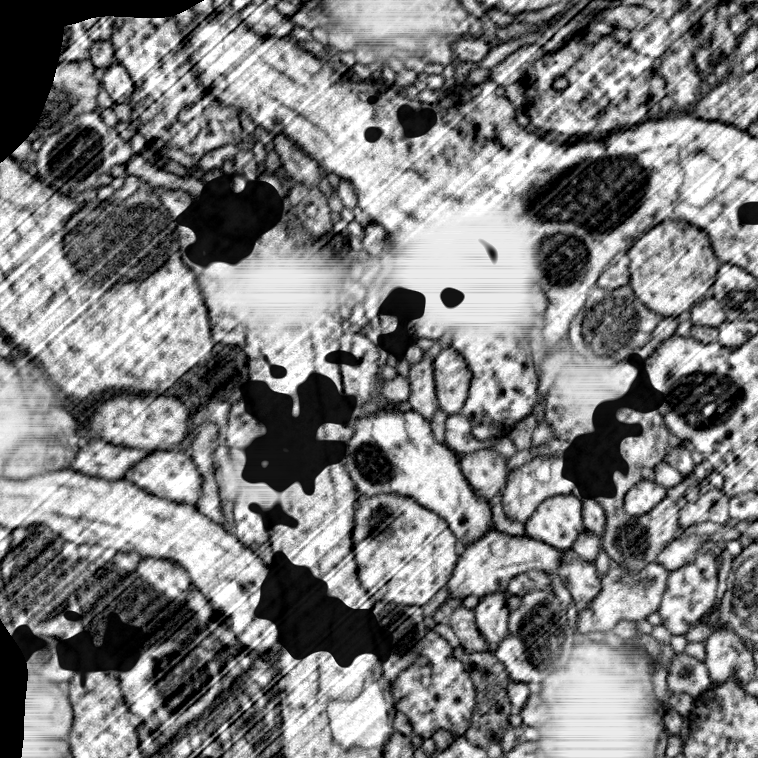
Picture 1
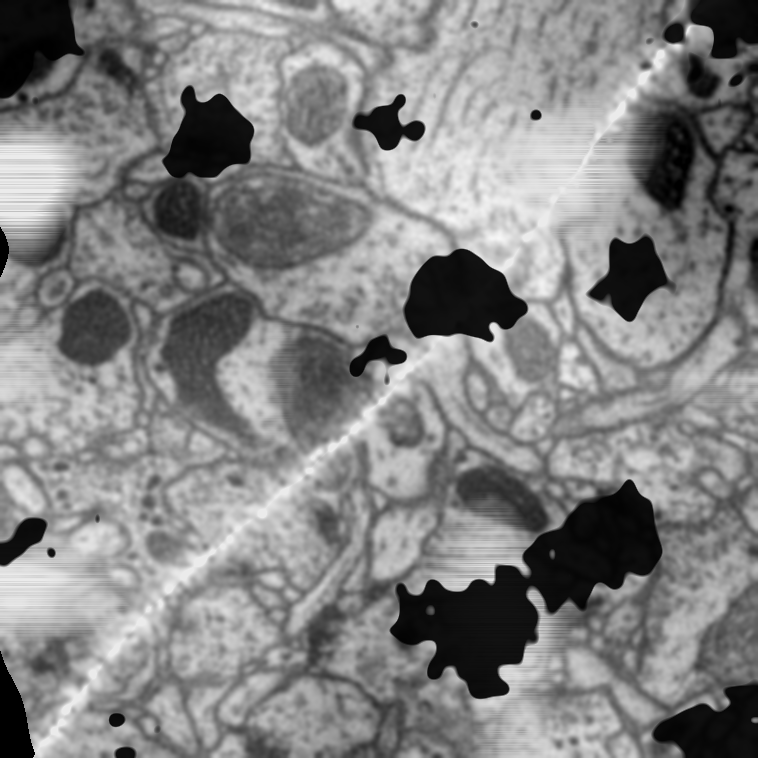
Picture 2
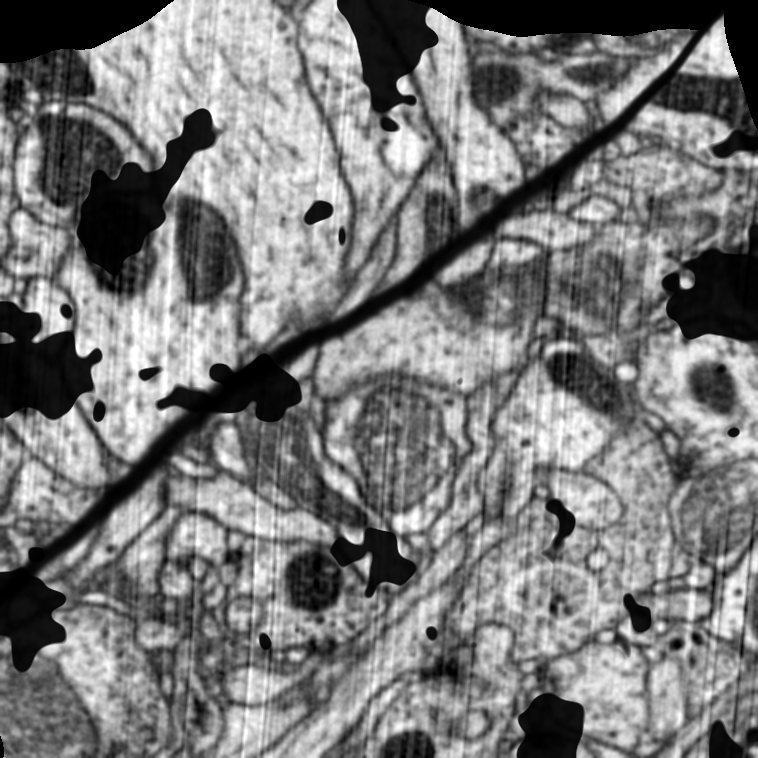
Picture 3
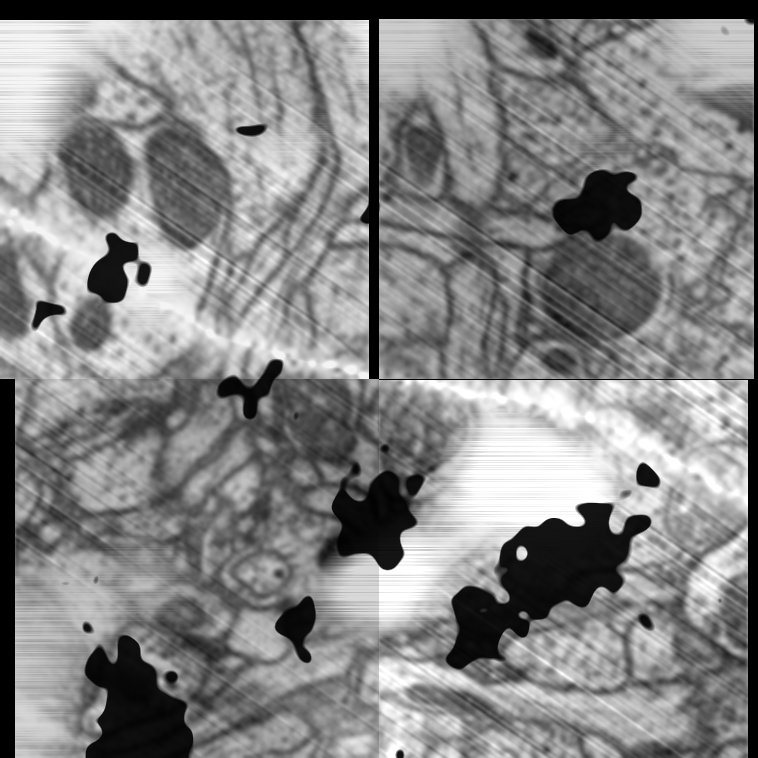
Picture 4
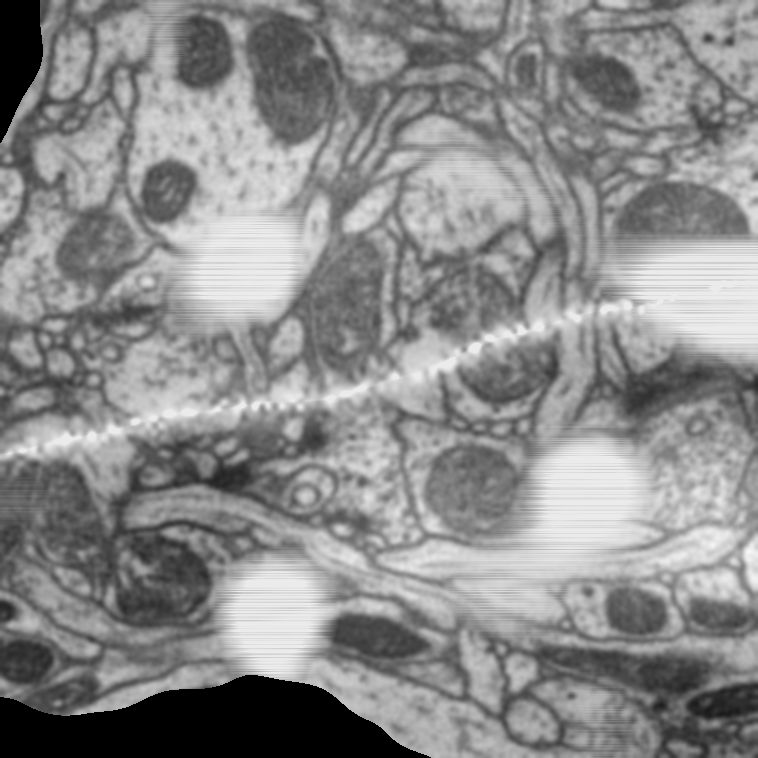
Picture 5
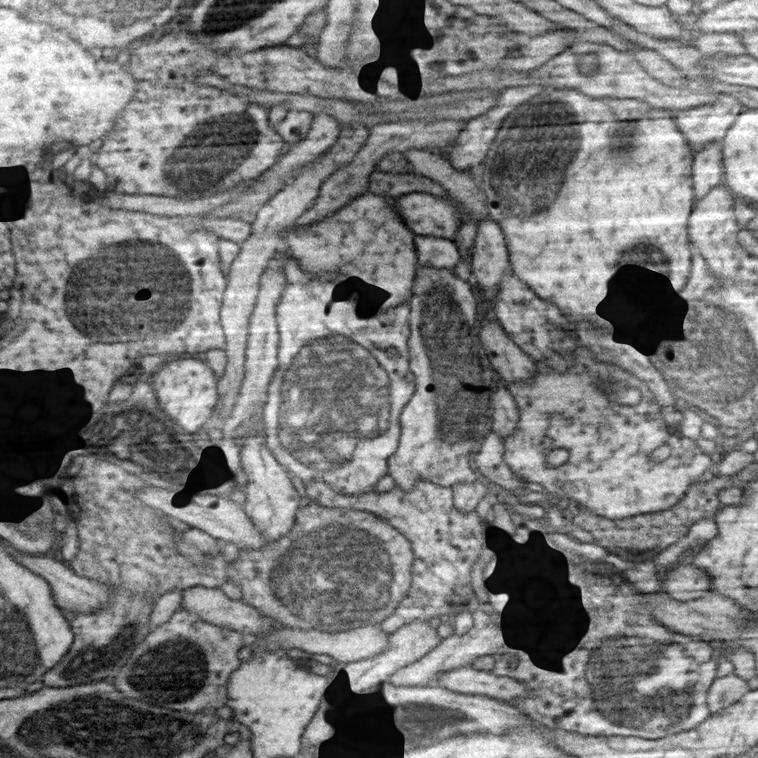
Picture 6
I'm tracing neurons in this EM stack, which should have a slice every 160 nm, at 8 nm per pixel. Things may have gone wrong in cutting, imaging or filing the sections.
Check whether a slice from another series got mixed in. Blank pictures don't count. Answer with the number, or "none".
1

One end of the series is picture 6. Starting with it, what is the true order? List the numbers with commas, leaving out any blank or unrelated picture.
6, 5, 4, 3, 2

